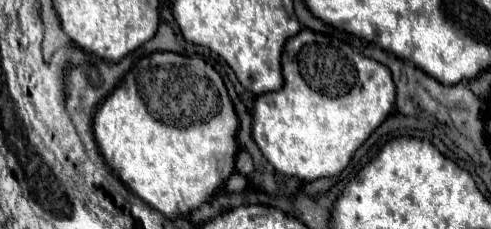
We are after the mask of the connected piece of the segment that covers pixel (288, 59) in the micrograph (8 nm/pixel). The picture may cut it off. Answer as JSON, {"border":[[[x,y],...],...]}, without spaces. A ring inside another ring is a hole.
{"border":[[[302,28],[296,38],[290,38],[286,48],[284,48],[284,54],[282,54],[282,70],[284,70],[284,86],[278,90],[278,92],[266,92],[262,94],[258,100],[256,100],[256,110],[254,110],[254,124],[252,124],[252,136],[260,148],[260,152],[266,156],[266,160],[276,168],[276,172],[284,174],[284,176],[296,176],[300,180],[316,180],[316,178],[326,178],[326,176],[336,176],[340,174],[352,160],[354,152],[368,140],[368,136],[392,114],[394,110],[394,100],[396,100],[396,88],[394,88],[394,82],[392,82],[392,76],[390,76],[390,70],[386,66],[382,66],[380,62],[372,60],[372,58],[366,58],[358,52],[354,52],[348,44],[340,42],[340,40],[334,40],[334,38],[328,38],[326,34],[320,34],[320,32],[312,32],[308,28]]]}

